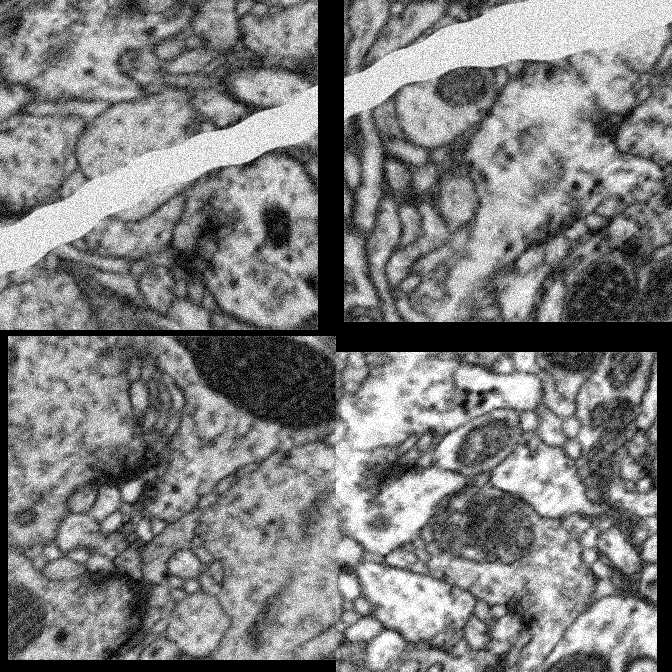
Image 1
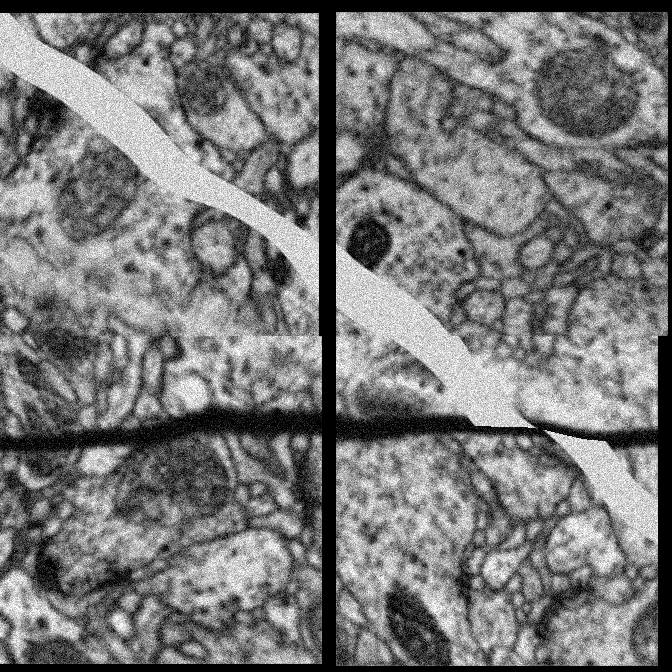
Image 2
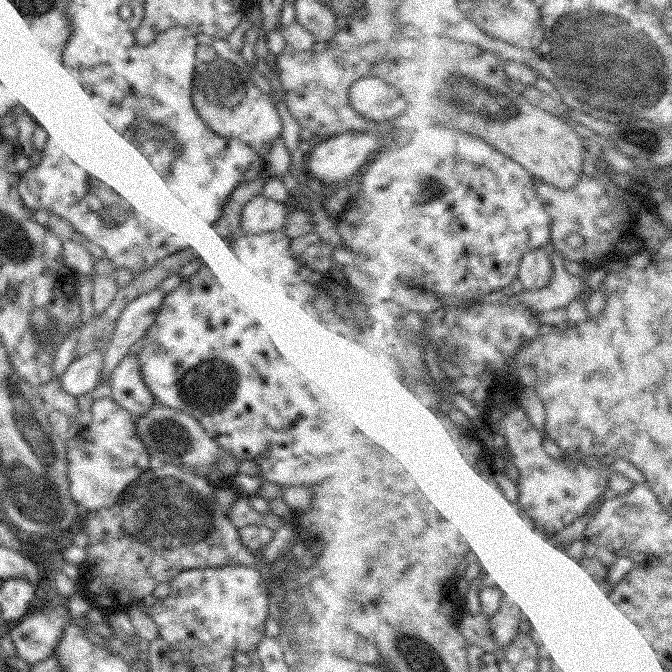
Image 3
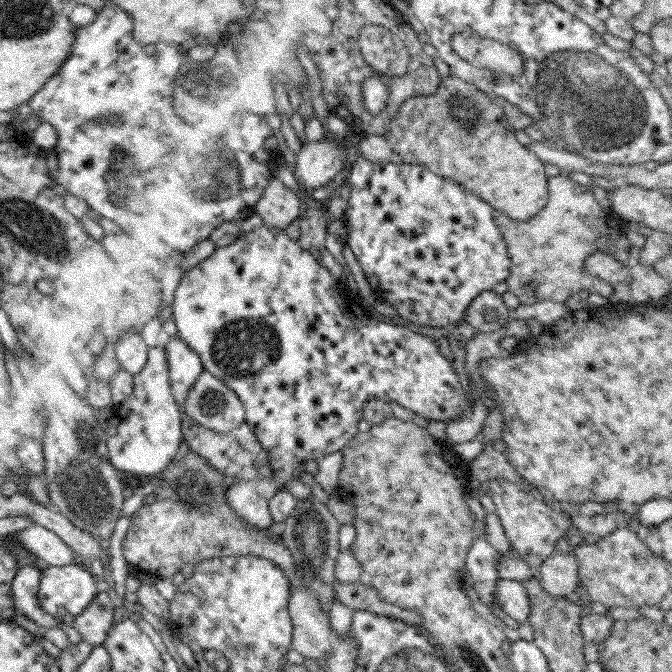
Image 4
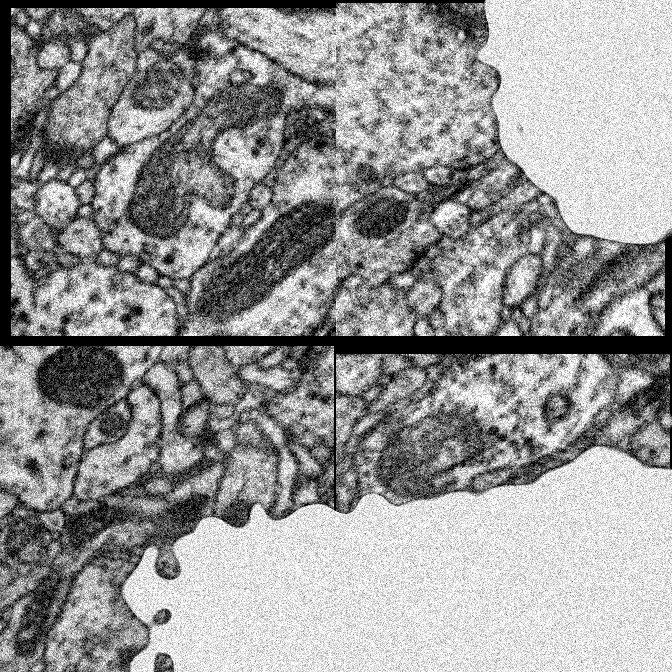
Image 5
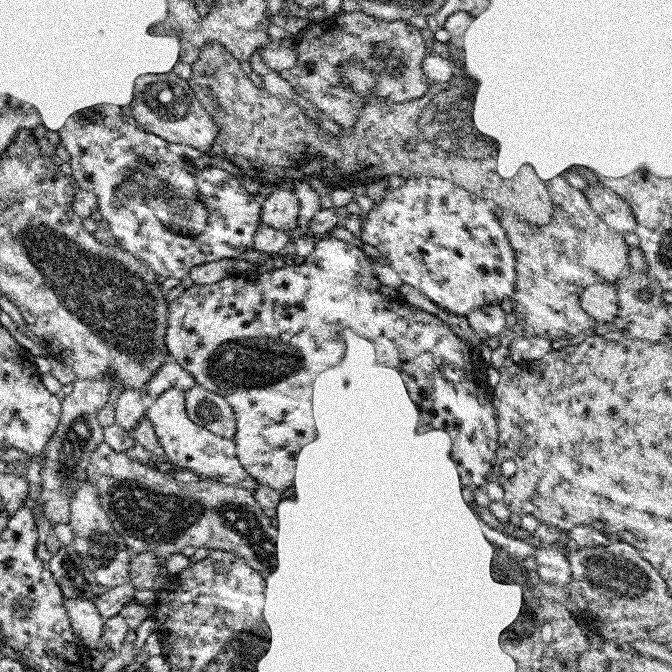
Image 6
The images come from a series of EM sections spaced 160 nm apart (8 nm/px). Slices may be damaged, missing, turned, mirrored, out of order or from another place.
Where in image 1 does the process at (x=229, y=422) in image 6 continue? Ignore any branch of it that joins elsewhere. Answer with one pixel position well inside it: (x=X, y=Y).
(x=482, y=444)

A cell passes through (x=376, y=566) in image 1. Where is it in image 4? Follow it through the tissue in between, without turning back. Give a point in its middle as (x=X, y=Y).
(x=238, y=607)

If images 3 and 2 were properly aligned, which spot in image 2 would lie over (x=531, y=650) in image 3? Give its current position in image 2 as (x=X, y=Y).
(x=533, y=636)

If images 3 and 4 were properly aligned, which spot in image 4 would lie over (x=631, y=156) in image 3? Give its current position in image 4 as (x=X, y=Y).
(x=601, y=189)

